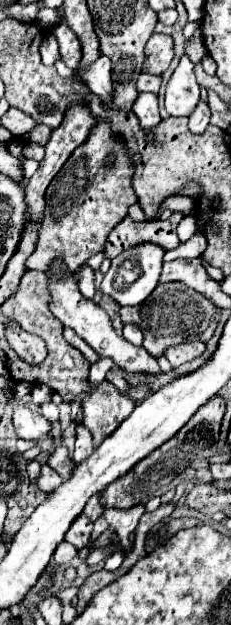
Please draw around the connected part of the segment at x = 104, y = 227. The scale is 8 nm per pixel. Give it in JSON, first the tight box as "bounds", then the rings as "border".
{"bounds":[25,123,137,273],"border":[[[109,123],[93,127],[87,141],[71,153],[67,163],[47,187],[47,207],[39,241],[33,255],[25,261],[25,267],[49,273],[53,261],[63,261],[67,265],[67,273],[73,273],[89,257],[103,251],[109,231],[127,215],[127,209],[137,203],[137,195],[131,187],[131,175],[133,165],[129,155],[111,131]]]}

